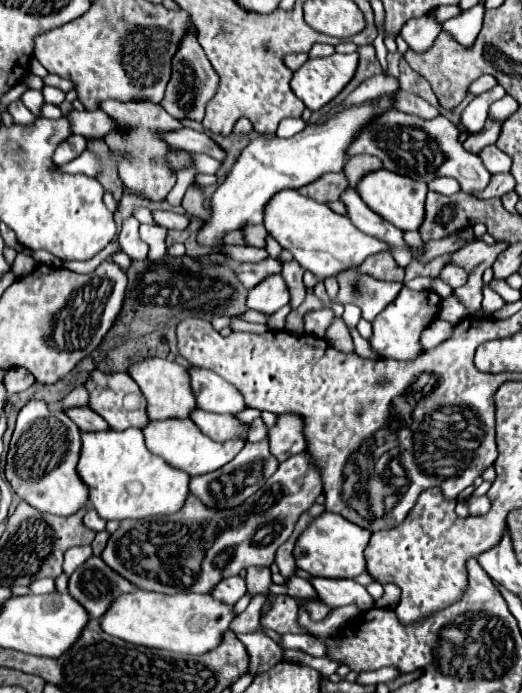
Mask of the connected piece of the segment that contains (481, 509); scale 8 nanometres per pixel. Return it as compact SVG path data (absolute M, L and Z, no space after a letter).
M472 498L470 500L470 514L472 516L484 516L490 512L490 500L488 498Z

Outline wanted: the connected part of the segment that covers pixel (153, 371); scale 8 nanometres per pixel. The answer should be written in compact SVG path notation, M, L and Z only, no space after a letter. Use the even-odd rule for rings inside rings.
M144 358L140 362L132 362L132 368L128 368L128 374L140 386L140 392L146 398L146 412L148 412L150 420L188 418L192 408L196 408L188 370L184 366L180 366L178 362L170 362L170 360L162 360L162 358Z

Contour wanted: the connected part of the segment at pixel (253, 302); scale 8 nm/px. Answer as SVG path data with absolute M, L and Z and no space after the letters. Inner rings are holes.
M268 276L264 282L260 282L256 288L252 288L248 292L246 304L250 310L262 312L266 316L274 314L276 310L280 310L282 306L286 306L290 300L286 282L282 280L282 276Z

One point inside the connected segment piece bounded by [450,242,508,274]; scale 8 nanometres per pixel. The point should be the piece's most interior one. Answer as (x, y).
(476, 254)

